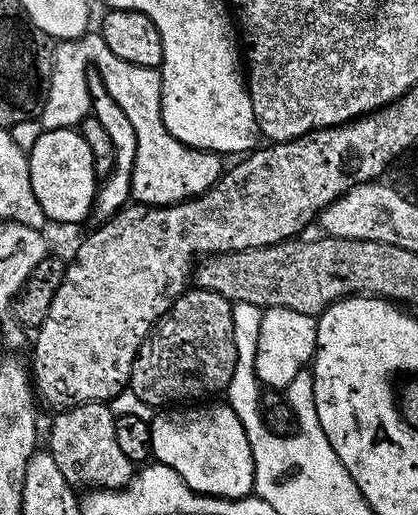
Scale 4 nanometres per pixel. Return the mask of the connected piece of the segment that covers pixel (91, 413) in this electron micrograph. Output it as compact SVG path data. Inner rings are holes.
M108 403L77 404L56 413L49 430L47 451L71 486L84 490L116 490L135 475L135 465L123 454L115 438L115 417Z

